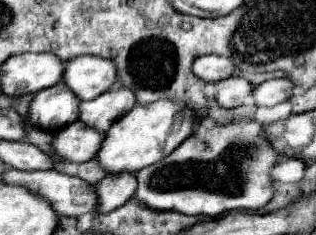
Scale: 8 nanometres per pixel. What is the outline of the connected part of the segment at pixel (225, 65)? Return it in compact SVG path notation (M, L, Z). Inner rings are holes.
M204 55L194 61L192 71L204 81L220 81L234 73L234 63L222 55Z

